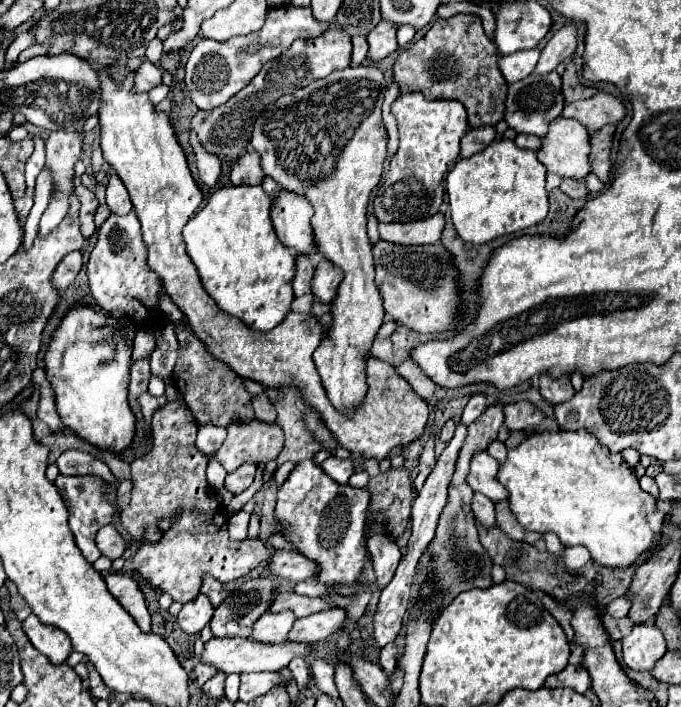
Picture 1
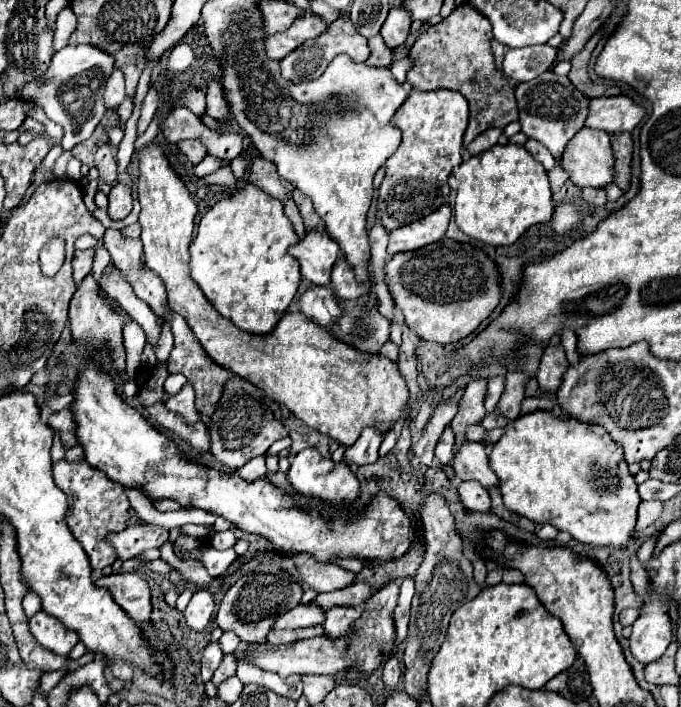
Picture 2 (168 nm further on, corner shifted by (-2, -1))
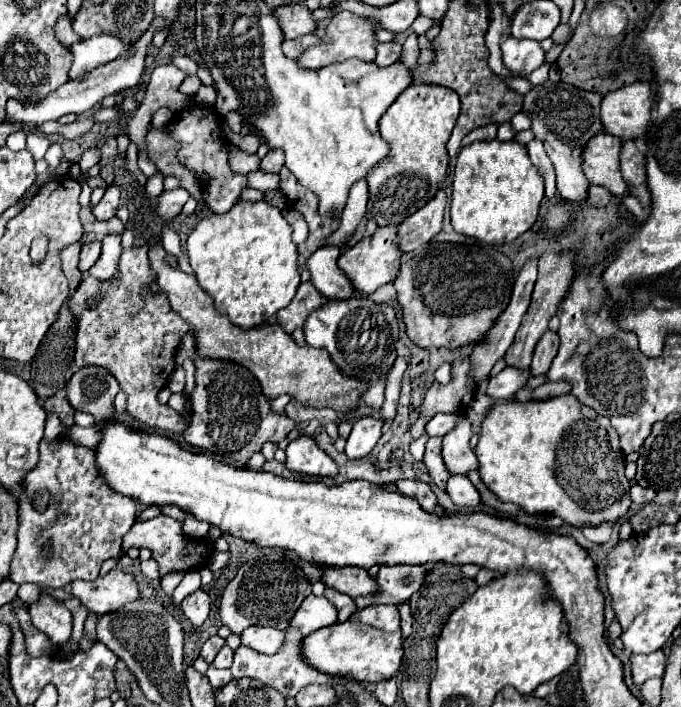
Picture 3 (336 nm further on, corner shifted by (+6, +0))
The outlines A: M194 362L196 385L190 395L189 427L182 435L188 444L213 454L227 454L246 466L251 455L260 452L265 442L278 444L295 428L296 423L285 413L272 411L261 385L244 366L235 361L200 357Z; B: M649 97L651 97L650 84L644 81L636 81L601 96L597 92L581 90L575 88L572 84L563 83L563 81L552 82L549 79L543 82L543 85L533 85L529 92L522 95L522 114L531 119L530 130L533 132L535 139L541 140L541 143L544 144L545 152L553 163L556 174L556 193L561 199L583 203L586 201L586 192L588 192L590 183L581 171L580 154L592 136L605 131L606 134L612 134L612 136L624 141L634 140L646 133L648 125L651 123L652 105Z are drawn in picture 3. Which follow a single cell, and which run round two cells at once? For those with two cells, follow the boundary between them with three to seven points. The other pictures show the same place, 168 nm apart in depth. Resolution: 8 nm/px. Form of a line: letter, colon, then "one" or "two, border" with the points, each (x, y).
A: one
B: two, border (603, 96), (599, 102), (598, 114), (603, 130)

